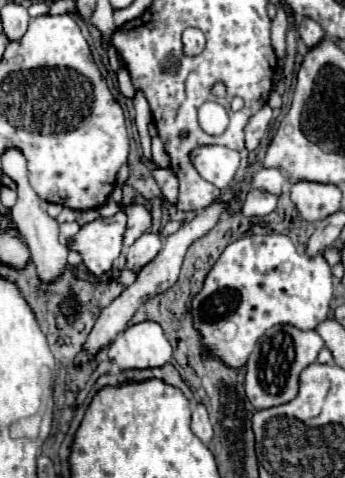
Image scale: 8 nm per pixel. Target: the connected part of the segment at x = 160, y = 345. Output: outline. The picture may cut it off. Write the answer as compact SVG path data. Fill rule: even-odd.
M139 322L127 326L109 346L109 358L121 368L153 368L171 360L173 348L157 322Z

